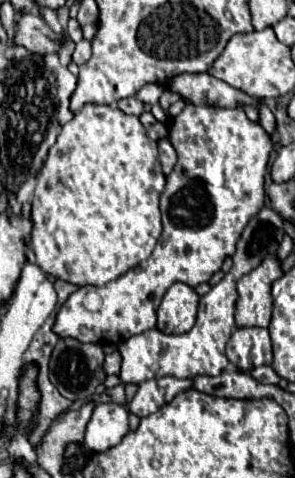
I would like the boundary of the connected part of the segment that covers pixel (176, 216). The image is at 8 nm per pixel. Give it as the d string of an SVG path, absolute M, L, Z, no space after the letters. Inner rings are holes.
M187 103L185 109L169 121L169 141L175 147L179 159L171 175L167 177L165 191L161 193L161 215L163 215L163 233L151 257L137 267L129 269L119 279L107 283L105 287L79 287L67 303L59 309L53 331L59 337L73 337L83 343L113 343L119 345L129 337L143 333L147 329L155 329L157 317L155 311L159 307L159 299L173 283L185 283L189 287L197 287L199 283L207 283L213 273L217 273L225 261L225 257L233 257L235 243L249 223L249 219L261 211L265 205L265 189L263 179L269 163L269 153L273 143L269 135L263 131L259 123L251 123L243 109L221 109L221 107L197 107ZM89 291L97 291L103 299L103 307L99 311L87 311L83 307L83 297Z

